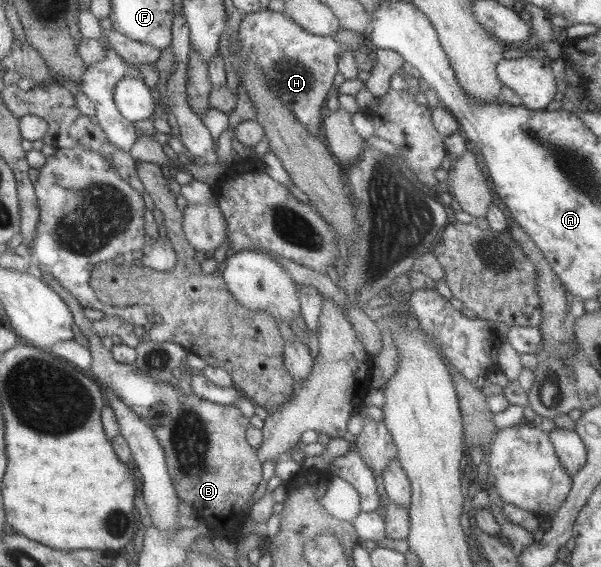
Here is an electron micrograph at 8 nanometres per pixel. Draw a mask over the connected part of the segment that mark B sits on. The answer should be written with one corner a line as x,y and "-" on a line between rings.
35,268
34,271
49,288
53,289
53,292
57,293
57,296
61,297
71,313
73,324
78,326
81,334
87,339
87,348
92,358
88,368
91,376
98,380
99,384
110,388
115,396
147,424
157,437
159,446
163,449
166,467
178,499
191,506
197,512
200,520
204,521
214,534
236,542
240,537
239,530
242,521
246,518
247,508
251,504
251,494
257,488
257,484
261,482
261,463
257,458
256,449
249,446
245,438
245,431
249,425
248,419
241,415
234,405
214,404
214,402
199,398
192,393
185,395
181,389
175,389
167,382
153,380
134,364
121,364
113,360
110,350
103,347
101,339
91,328
92,321
85,317
83,307
73,298
73,295
66,291
49,273
44,273
39,268

